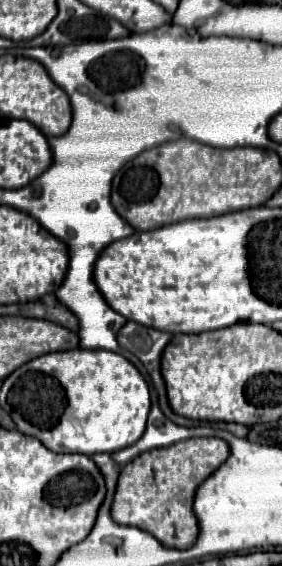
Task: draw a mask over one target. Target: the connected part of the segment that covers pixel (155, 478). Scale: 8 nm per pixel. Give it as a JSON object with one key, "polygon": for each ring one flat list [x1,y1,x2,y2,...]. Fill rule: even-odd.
{"polygon":[[217,437,185,439,175,445,137,455,119,473,111,503,113,521,119,525,139,527,151,533,165,547,189,549,199,535,197,517,193,513,195,489,227,459,227,455,227,443]]}

